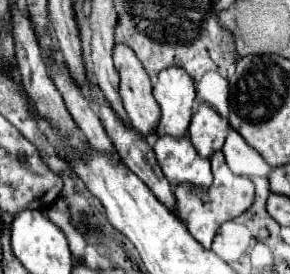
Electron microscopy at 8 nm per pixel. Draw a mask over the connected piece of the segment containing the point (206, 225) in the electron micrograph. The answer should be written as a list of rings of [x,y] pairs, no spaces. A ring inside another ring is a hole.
[[[222,152],[212,154],[212,174],[214,174],[214,182],[206,190],[194,188],[190,184],[176,186],[176,190],[174,190],[176,206],[178,206],[178,214],[180,214],[182,222],[186,224],[190,234],[194,234],[194,238],[206,248],[210,248],[212,238],[214,238],[216,230],[222,226],[222,222],[234,220],[236,216],[244,214],[254,202],[254,184],[252,184],[252,180],[244,178],[244,176],[236,176],[234,172],[230,172]]]

